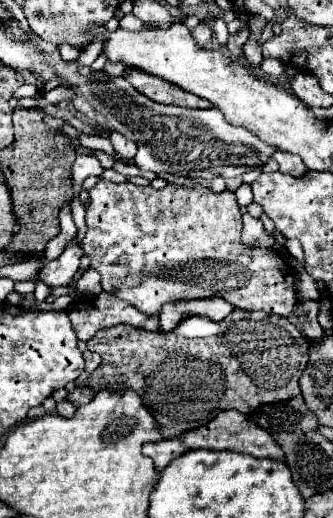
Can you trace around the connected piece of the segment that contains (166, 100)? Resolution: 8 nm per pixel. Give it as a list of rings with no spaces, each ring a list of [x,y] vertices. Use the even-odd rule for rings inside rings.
[[[124,71],[124,79],[132,83],[136,91],[146,95],[148,99],[164,105],[178,105],[178,107],[194,107],[194,109],[210,109],[212,103],[196,97],[194,93],[182,91],[174,87],[174,83],[166,79],[154,79],[154,75],[144,75],[144,71]]]

